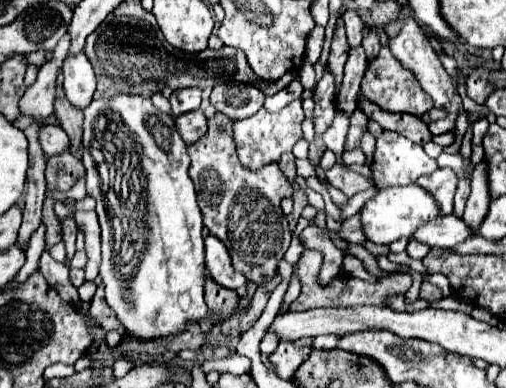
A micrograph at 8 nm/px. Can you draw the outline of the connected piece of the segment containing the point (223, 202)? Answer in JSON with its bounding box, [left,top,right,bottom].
[189,113,293,285]

